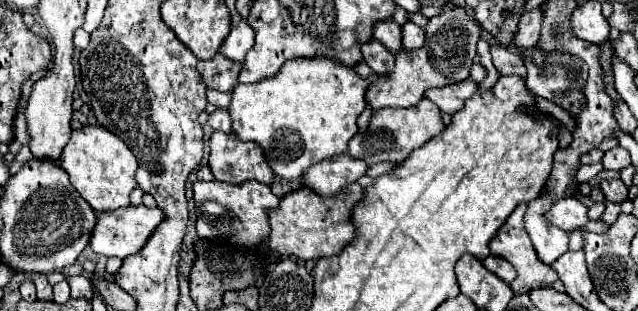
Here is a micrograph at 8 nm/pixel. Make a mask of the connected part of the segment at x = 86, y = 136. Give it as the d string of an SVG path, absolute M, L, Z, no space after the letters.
M85 125L79 131L71 131L71 139L65 145L57 165L69 175L71 185L95 211L113 211L129 205L129 193L137 187L135 171L137 159L117 135L105 131L101 125Z

